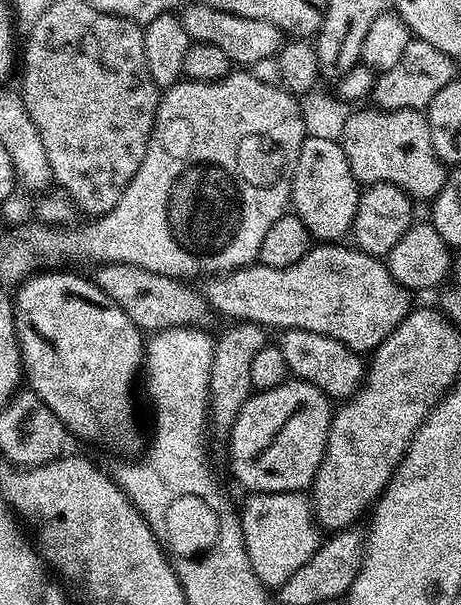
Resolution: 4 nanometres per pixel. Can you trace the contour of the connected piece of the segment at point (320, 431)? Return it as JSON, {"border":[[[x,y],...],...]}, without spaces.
{"border":[[[288,378],[281,386],[273,386],[264,392],[255,392],[241,406],[241,414],[233,422],[229,433],[231,439],[231,472],[235,480],[248,493],[256,492],[303,492],[315,481],[321,458],[329,438],[329,426],[333,404],[317,386]]]}

